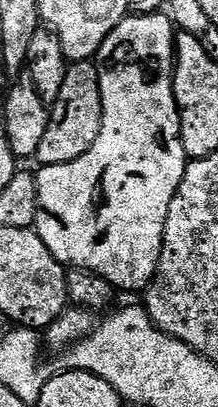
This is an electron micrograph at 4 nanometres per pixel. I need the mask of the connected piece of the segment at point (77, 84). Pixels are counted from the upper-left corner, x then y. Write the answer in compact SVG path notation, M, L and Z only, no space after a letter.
M93 60L76 61L67 68L64 84L60 86L60 95L49 106L50 122L48 131L40 143L40 151L36 158L39 166L72 163L96 143L96 135L100 135L102 122L102 100L100 99L100 79L98 66Z

